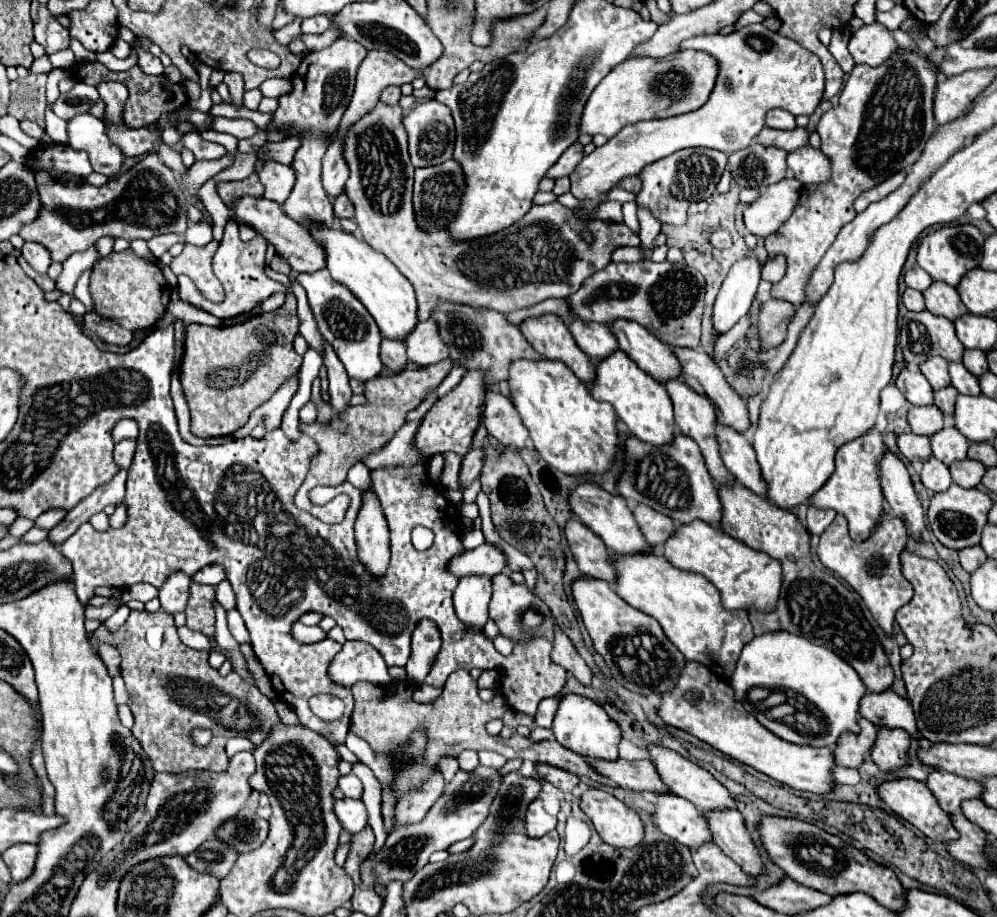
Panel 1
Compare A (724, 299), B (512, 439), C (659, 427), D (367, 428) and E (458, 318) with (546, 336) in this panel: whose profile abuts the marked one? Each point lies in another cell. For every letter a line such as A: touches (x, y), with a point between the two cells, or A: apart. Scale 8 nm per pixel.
A: apart
B: apart
C: touches (595, 374)
D: apart
E: touches (529, 343)

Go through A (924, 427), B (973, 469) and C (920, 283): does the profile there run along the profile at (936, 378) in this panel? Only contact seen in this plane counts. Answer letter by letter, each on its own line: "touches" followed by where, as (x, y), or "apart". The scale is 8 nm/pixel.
A: apart
B: apart
C: apart

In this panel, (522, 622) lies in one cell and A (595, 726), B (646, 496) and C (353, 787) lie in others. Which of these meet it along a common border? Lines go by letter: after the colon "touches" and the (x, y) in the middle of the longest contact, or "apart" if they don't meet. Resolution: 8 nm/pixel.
A: apart
B: apart
C: apart

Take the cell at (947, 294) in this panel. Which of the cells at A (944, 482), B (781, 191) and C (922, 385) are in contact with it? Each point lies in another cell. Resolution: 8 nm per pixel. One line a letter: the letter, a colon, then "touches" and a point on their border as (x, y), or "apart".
A: apart
B: apart
C: apart

